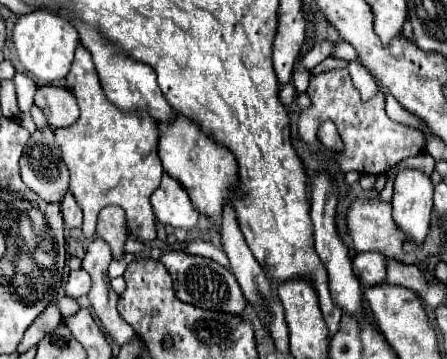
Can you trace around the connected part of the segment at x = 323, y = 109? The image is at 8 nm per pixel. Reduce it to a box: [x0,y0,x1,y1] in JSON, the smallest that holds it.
[298,70,426,176]

